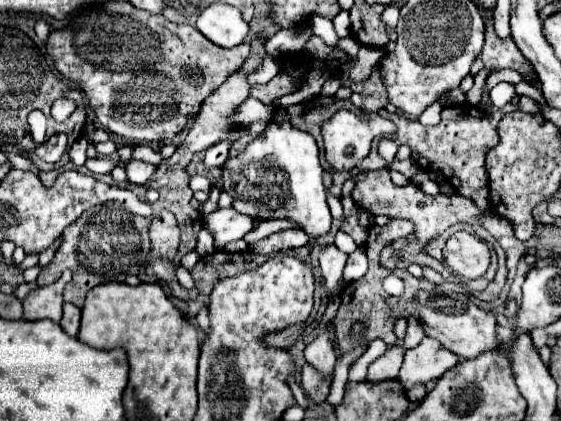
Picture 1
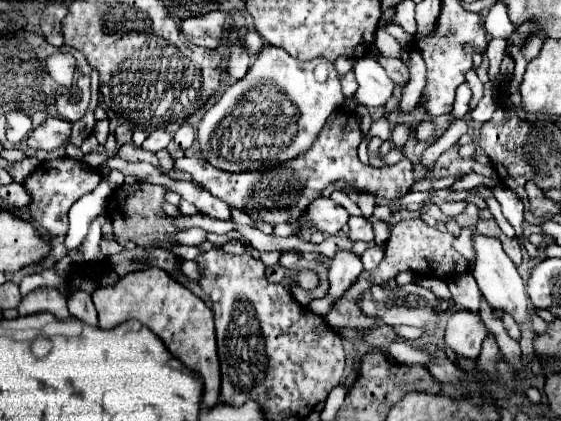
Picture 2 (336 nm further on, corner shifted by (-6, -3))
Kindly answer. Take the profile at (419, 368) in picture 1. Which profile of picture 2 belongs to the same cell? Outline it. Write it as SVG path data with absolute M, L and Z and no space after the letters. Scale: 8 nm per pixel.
M454 311L446 325L444 347L458 357L476 359L480 355L482 341L486 339L486 327L472 311Z

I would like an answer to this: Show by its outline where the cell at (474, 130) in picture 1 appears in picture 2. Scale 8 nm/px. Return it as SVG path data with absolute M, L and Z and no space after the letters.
M420 121L420 123L416 123L416 127L414 127L414 137L418 139L418 141L430 141L432 137L434 137L434 133L436 133L436 127L434 127L434 123L432 121Z

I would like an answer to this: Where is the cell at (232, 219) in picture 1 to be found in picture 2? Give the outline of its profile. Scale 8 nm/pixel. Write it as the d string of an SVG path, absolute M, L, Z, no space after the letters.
M318 197L298 219L288 219L288 225L300 229L310 225L324 235L336 235L348 223L348 217L350 215L342 205L338 205L330 197Z

